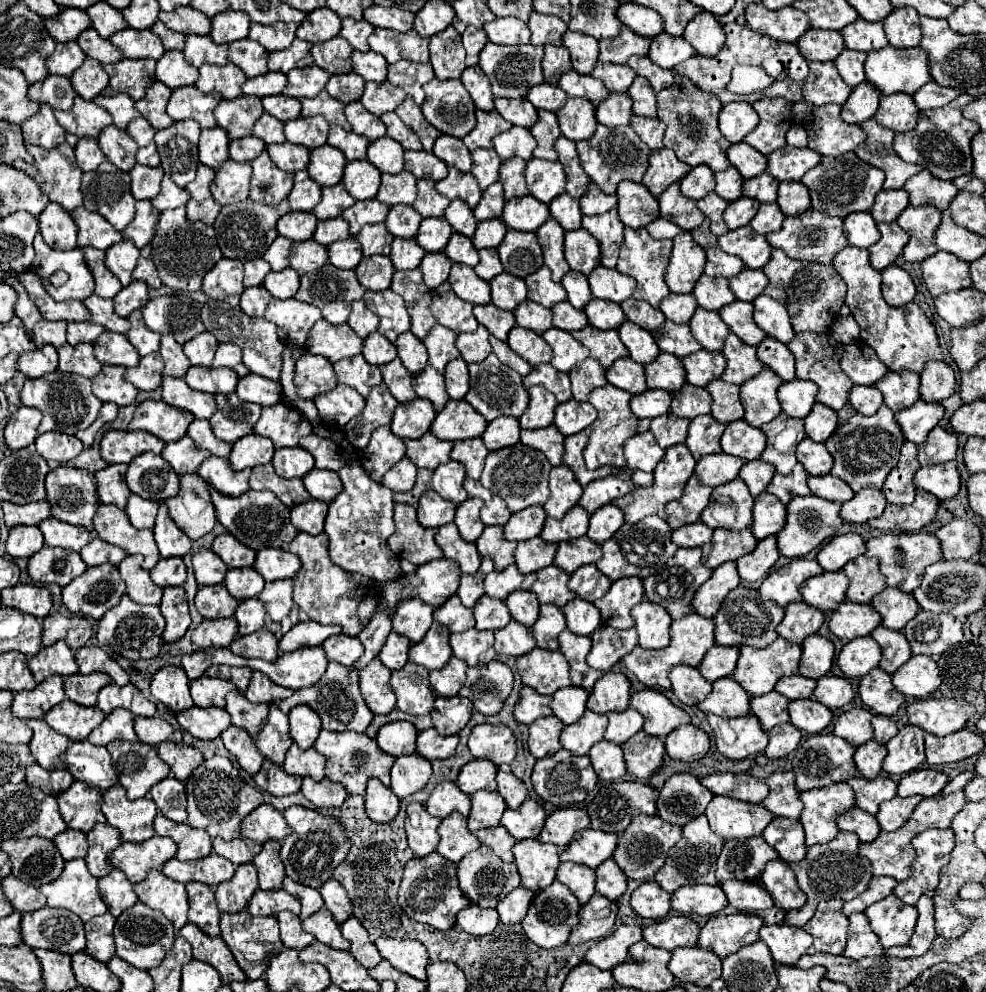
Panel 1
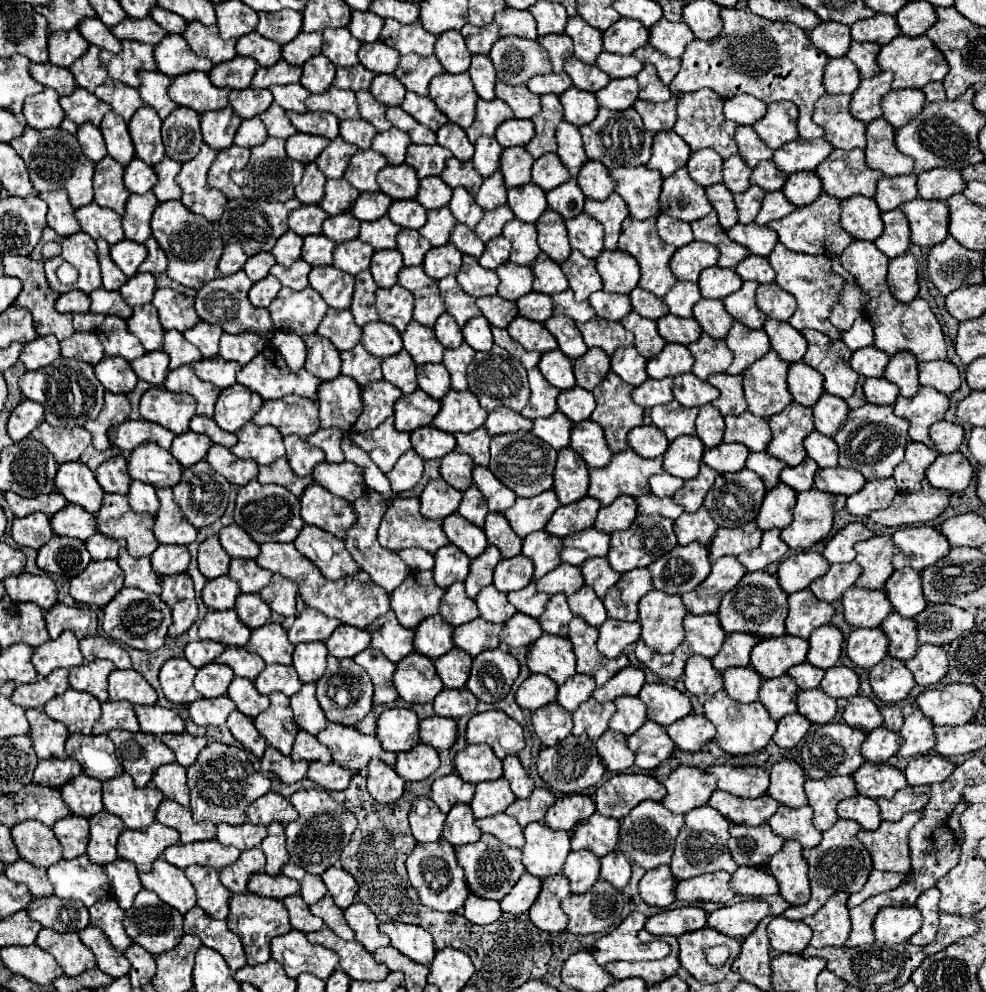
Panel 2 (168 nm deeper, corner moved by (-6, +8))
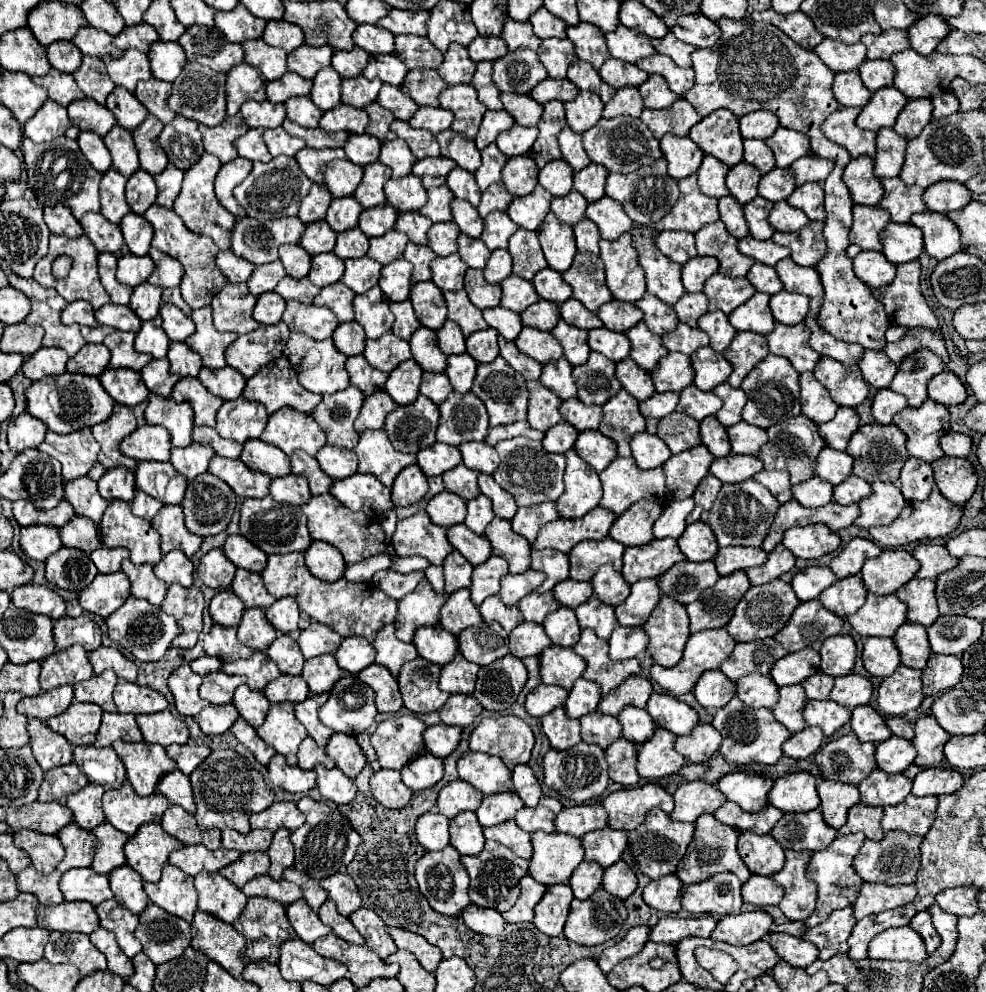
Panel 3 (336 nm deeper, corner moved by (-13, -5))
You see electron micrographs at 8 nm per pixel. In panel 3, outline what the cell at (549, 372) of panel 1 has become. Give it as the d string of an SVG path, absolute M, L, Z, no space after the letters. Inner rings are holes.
M565 358L547 362L547 364L543 366L543 372L541 372L539 382L541 382L545 388L549 388L551 392L555 392L561 400L575 398L575 396L577 396L577 388L575 388L571 370L573 370L573 366L571 366Z

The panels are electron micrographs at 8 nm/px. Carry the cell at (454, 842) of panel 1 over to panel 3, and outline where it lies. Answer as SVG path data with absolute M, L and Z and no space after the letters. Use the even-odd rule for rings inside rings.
M461 812L451 820L451 846L459 854L475 856L483 850L483 844L483 828L477 822L475 812Z

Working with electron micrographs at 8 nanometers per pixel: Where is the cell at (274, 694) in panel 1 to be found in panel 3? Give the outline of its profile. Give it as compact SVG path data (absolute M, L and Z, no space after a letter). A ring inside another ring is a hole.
M281 674L277 680L271 680L265 686L265 696L271 704L275 702L303 702L309 696L309 688L301 676Z

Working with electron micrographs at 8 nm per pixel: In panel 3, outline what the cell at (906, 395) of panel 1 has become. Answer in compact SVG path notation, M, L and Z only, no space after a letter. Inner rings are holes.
M919 348L913 354L905 356L893 382L891 390L903 394L909 406L921 406L927 400L927 382L943 372L945 364L929 348Z

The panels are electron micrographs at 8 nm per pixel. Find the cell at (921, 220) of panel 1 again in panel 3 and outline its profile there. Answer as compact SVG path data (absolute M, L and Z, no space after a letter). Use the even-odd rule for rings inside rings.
M939 212L913 214L911 224L923 230L925 250L929 256L937 260L945 260L961 250L959 228L947 218L947 214L939 214Z

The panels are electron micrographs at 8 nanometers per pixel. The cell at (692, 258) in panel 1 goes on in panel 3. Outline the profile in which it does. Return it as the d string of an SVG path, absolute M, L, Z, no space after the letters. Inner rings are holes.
M695 256L681 268L683 286L687 292L701 292L705 286L705 280L713 276L719 268L719 262L711 256Z

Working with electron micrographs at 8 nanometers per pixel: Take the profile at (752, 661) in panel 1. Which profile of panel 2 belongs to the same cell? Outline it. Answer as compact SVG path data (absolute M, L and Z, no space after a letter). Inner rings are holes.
M792 635L776 639L762 639L750 653L750 665L764 677L774 679L786 673L790 667L806 661L808 641Z

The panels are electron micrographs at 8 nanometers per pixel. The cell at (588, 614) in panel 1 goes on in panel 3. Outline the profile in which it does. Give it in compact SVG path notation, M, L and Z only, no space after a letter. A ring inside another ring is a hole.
M593 596L591 600L575 608L575 614L577 614L579 626L593 630L601 640L609 640L613 628L617 626L615 608L603 604L597 596Z

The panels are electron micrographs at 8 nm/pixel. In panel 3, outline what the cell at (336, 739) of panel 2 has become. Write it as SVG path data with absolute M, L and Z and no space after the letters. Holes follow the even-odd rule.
M333 734L325 750L327 750L327 756L337 762L337 768L349 778L355 778L367 764L363 750L359 748L357 740L349 734Z

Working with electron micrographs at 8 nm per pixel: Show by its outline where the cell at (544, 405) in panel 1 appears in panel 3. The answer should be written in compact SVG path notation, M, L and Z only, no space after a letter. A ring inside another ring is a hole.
M527 382L529 406L527 406L527 422L531 428L547 432L551 426L563 422L559 414L561 400L549 392L541 382Z

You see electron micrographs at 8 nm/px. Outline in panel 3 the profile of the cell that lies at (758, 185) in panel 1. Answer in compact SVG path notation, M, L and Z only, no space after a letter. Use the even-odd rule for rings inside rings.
M773 168L759 182L759 196L767 198L769 202L787 200L793 190L795 190L795 176L789 168Z

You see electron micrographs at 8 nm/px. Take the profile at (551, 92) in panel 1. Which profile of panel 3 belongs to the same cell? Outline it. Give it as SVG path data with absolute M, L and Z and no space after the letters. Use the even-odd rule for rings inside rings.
M545 78L543 82L539 82L533 90L531 96L539 102L545 104L549 100L559 100L559 102L569 102L577 96L577 86L573 82L565 80L555 80L555 78Z

